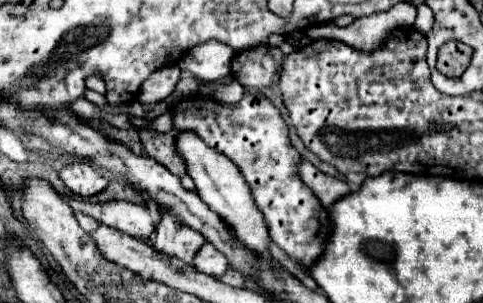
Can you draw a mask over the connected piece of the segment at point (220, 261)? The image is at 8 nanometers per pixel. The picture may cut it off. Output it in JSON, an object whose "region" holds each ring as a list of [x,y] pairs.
{"region":[[[203,246],[199,250],[199,258],[195,258],[195,268],[213,278],[221,278],[229,266],[221,252],[217,252],[213,246]]]}

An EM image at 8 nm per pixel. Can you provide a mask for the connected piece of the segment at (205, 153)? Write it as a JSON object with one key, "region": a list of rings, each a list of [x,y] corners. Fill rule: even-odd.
{"region":[[[181,132],[177,136],[177,150],[181,152],[181,156],[187,164],[189,176],[195,180],[195,186],[199,190],[201,200],[205,204],[209,204],[209,208],[213,208],[213,212],[217,212],[233,228],[233,234],[235,234],[237,240],[241,240],[245,246],[259,252],[265,260],[269,260],[271,254],[267,250],[267,242],[269,242],[267,226],[265,226],[263,216],[261,216],[261,212],[257,210],[257,206],[251,198],[251,192],[249,192],[249,186],[247,186],[245,178],[235,168],[235,164],[229,162],[221,152],[211,150],[193,132]]]}

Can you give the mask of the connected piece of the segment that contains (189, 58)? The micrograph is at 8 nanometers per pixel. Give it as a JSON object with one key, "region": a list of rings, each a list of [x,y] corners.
{"region":[[[215,40],[199,44],[193,50],[187,50],[179,60],[179,68],[191,72],[195,78],[205,82],[215,82],[231,74],[233,50],[227,44],[217,44]]]}

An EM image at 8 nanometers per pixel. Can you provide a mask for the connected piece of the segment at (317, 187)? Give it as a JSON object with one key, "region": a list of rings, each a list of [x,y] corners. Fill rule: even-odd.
{"region":[[[303,160],[299,168],[301,168],[301,180],[315,192],[315,196],[321,200],[321,204],[327,210],[331,210],[331,206],[337,200],[341,200],[343,196],[347,196],[351,192],[349,184],[345,180],[323,174],[309,160]]]}

